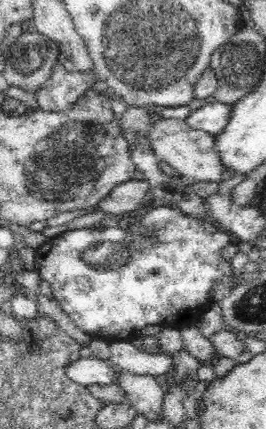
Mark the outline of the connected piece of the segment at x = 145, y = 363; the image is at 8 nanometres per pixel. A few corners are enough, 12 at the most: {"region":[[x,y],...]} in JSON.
{"region":[[110,343],[119,371],[155,377],[173,371],[171,355]]}

